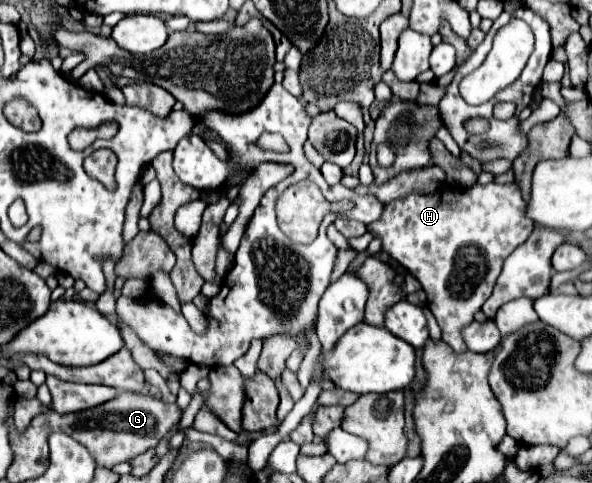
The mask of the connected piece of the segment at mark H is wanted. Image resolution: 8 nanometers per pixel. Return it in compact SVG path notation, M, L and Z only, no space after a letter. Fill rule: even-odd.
M495 182L487 186L473 184L471 188L455 188L445 184L445 188L441 188L441 192L435 192L433 196L413 194L405 200L393 200L385 204L385 216L377 224L367 226L369 232L383 240L383 250L421 282L423 290L427 292L427 306L441 328L441 338L457 354L467 352L461 330L473 322L475 312L481 310L483 302L491 296L503 260L529 238L533 228L535 222L527 218L527 208L515 182L503 186Z

